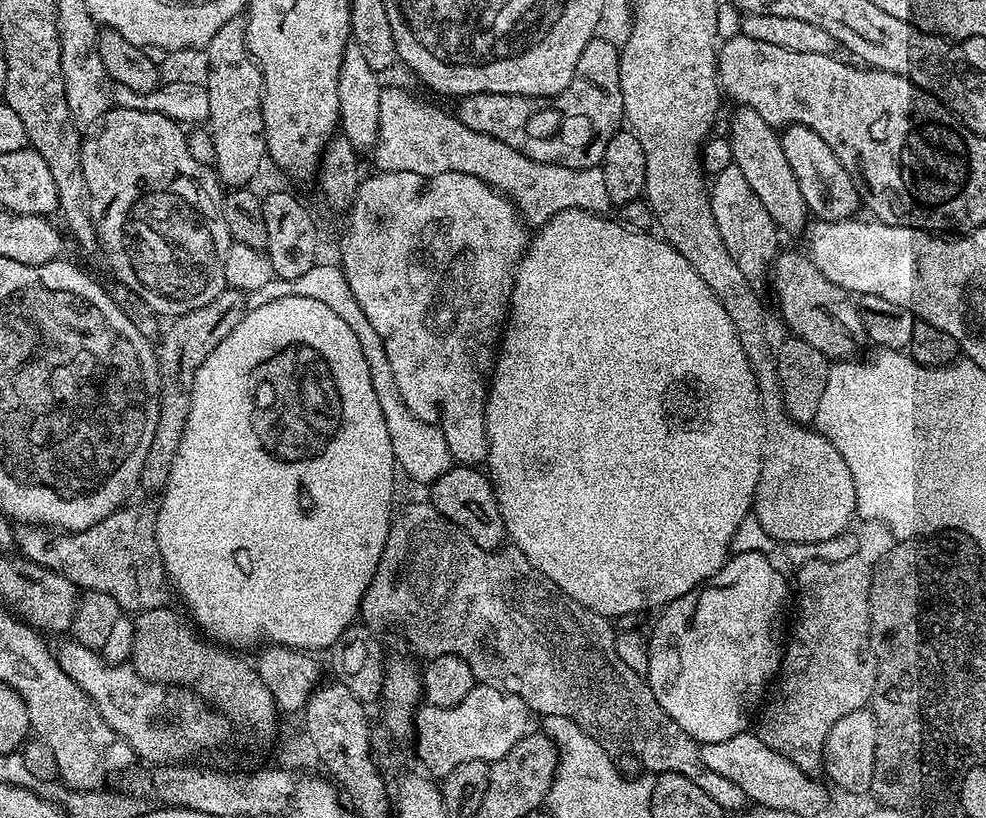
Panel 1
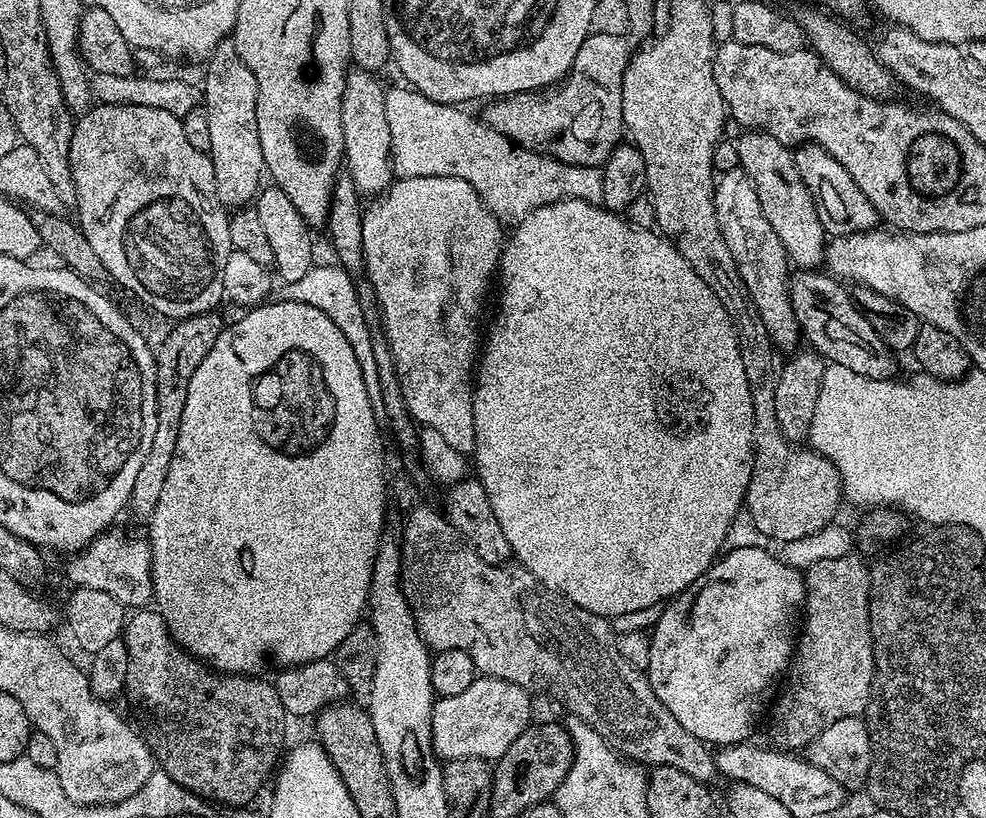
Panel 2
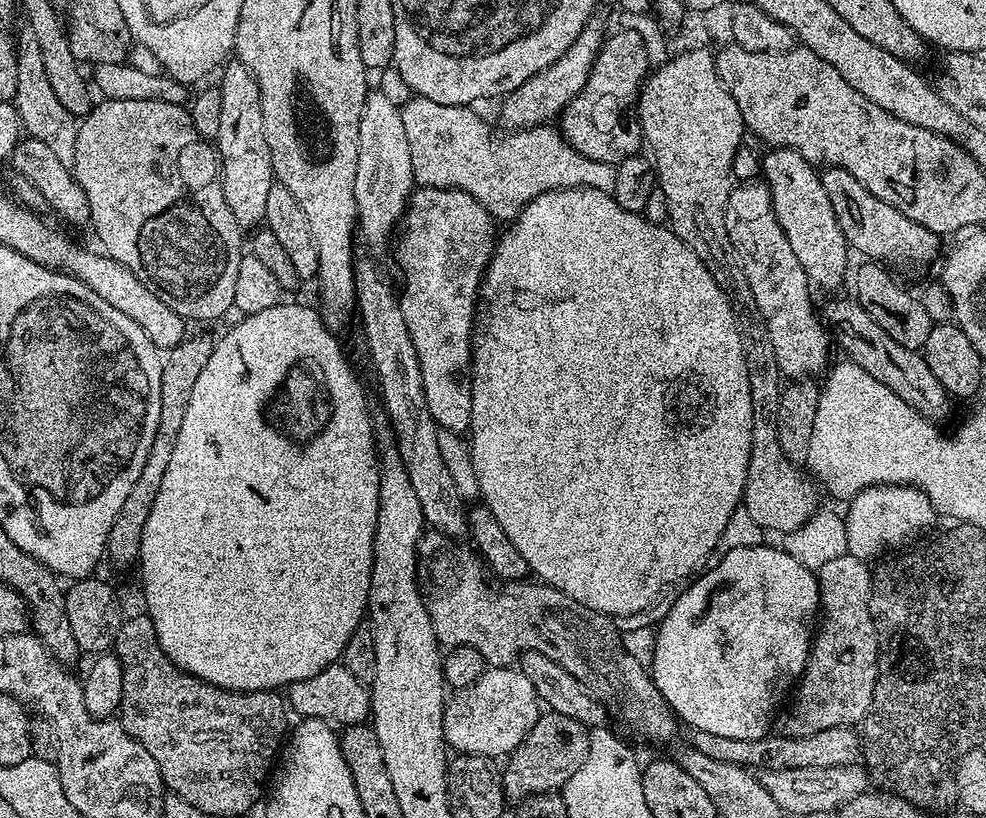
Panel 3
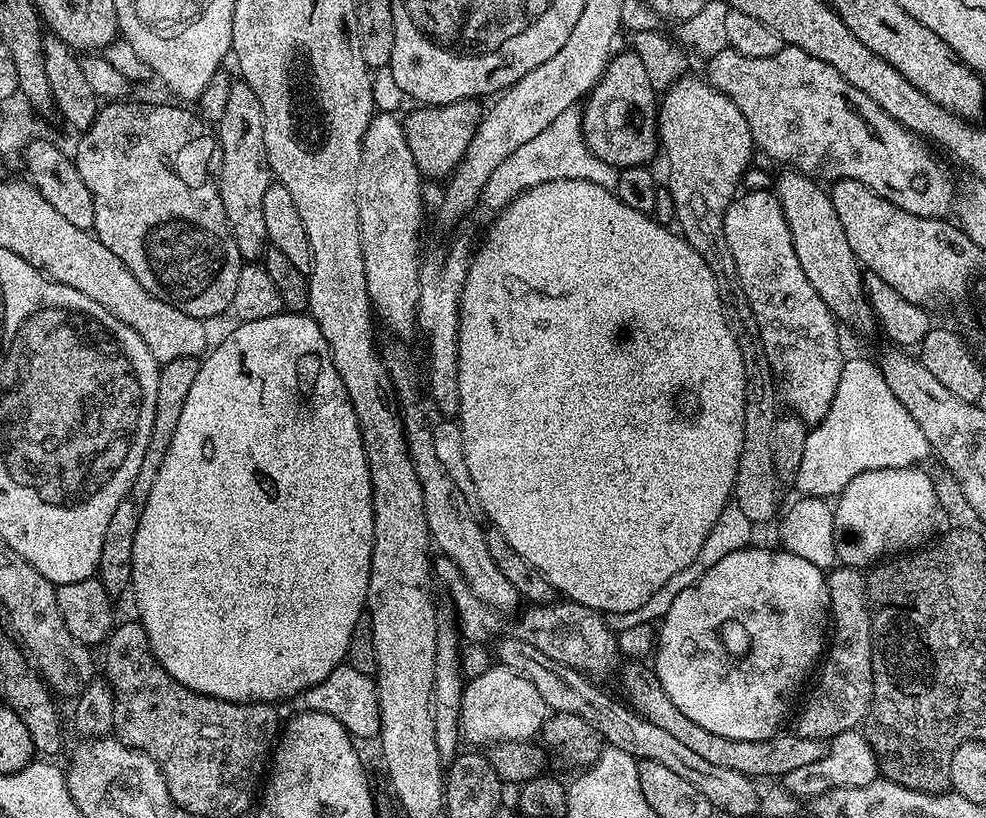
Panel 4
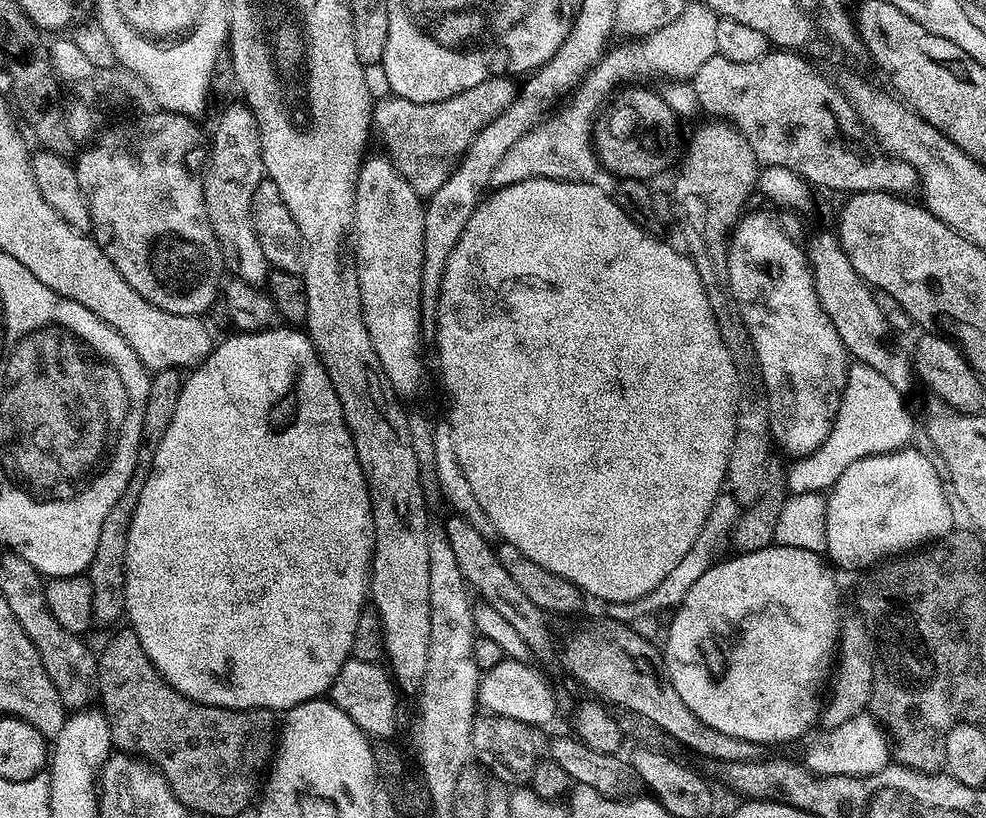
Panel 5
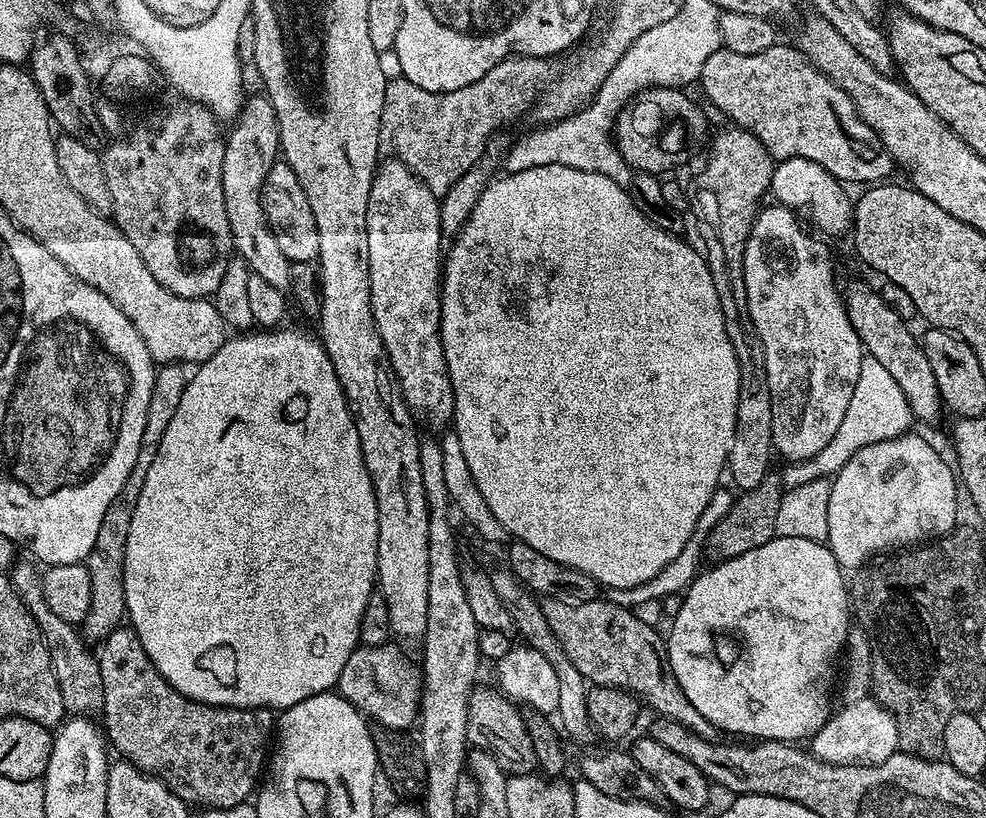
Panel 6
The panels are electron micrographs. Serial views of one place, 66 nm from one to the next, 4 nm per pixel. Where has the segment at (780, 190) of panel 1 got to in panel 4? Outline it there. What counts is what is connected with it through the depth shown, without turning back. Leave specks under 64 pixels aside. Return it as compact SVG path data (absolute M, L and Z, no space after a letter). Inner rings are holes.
M784 170L780 177L775 177L774 191L782 208L784 221L790 230L790 238L794 242L794 254L798 254L798 266L802 266L802 274L814 286L816 293L826 302L826 306L841 325L849 324L860 332L868 332L874 328L874 317L868 300L864 297L864 281L862 268L856 255L850 250L850 242L846 242L846 230L842 230L842 218L838 218L838 210L834 210L832 197L827 191L819 188L817 181L804 175L799 170Z

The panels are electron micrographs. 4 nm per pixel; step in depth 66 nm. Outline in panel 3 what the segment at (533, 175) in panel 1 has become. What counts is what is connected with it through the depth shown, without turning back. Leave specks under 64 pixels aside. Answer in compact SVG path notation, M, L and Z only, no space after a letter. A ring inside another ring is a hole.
M413 95L408 99L412 100L408 100L405 104L402 104L400 108L400 117L402 118L402 130L406 132L406 142L410 150L413 181L422 188L463 188L464 191L472 195L472 197L490 213L493 221L500 222L500 220L504 220L503 222L511 222L515 220L516 215L518 215L530 201L534 198L538 198L538 194L546 194L547 192L562 190L563 188L593 188L594 190L602 190L606 193L611 193L612 191L614 178L616 177L615 167L606 162L594 162L594 158L586 158L582 154L578 154L578 150L574 150L570 147L568 141L564 139L563 135L561 135L555 127L541 126L539 128L529 128L527 130L512 130L504 134L508 136L499 136L498 133L492 132L491 126L475 112L477 110L475 107L465 106L463 104L439 104L438 102L430 102L430 98L422 98L418 95Z

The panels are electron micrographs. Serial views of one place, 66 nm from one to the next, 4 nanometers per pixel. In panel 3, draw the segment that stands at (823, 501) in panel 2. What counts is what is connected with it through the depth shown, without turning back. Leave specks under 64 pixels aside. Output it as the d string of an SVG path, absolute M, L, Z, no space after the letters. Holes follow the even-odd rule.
M753 375L752 384L755 405L762 407L757 408L755 453L752 455L751 476L748 480L748 488L744 491L742 505L763 530L767 530L769 533L772 531L787 534L798 530L798 526L805 524L818 511L821 507L822 492L817 481L811 475L806 474L803 467L790 466L787 461L783 460L779 448L773 443L772 428L766 426L769 424L770 418L768 418L768 410L764 406L773 405L775 376Z

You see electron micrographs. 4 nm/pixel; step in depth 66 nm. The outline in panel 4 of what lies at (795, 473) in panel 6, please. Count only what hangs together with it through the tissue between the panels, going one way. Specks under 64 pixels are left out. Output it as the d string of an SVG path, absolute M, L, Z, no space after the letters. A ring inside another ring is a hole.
M845 359L844 369L840 371L838 388L834 390L834 400L826 410L826 416L814 430L808 440L806 450L802 450L802 462L798 462L798 470L794 477L797 493L800 496L818 496L821 498L836 498L843 492L844 487L858 474L866 470L886 470L887 468L910 468L919 465L920 460L930 456L930 449L926 442L926 434L906 414L906 406L890 394L890 386L882 378L879 367L868 360Z

